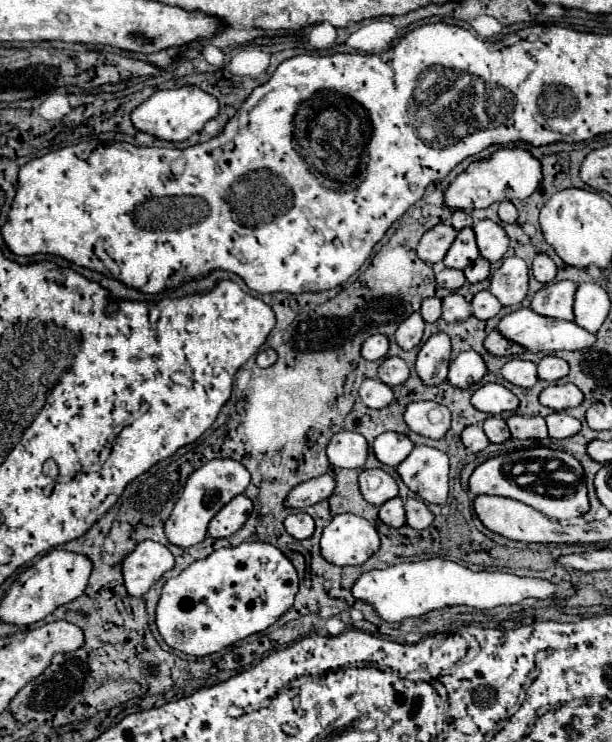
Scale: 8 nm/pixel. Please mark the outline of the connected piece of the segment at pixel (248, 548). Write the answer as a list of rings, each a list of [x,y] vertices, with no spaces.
[[[242,542],[234,548],[220,548],[210,556],[190,564],[176,578],[170,578],[162,588],[162,596],[156,608],[156,626],[170,648],[188,656],[206,656],[272,626],[284,612],[292,608],[296,594],[298,574],[282,550],[266,542]]]

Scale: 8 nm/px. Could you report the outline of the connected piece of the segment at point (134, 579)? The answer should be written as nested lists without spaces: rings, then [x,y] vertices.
[[[144,540],[132,554],[124,558],[122,574],[130,596],[144,596],[150,586],[162,578],[164,572],[174,568],[172,552],[152,540]]]

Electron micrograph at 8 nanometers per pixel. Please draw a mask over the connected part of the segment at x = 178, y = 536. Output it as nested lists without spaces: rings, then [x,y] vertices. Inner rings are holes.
[[[214,458],[196,472],[192,472],[192,476],[184,486],[182,496],[178,498],[170,518],[164,524],[170,544],[176,544],[180,548],[190,548],[202,542],[206,538],[208,522],[222,510],[222,506],[226,506],[232,498],[242,494],[248,484],[250,484],[250,472],[240,462],[230,458]]]

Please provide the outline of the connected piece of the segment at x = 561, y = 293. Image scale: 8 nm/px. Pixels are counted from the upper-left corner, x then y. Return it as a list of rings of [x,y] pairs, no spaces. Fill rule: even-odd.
[[[570,280],[552,282],[534,294],[530,308],[540,316],[572,320],[574,318],[572,314],[574,292],[576,292],[576,284]]]

